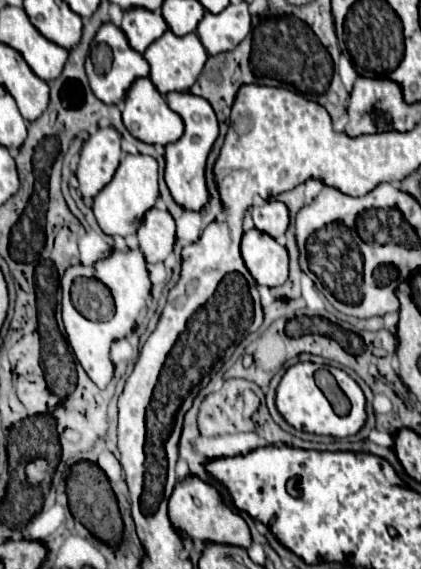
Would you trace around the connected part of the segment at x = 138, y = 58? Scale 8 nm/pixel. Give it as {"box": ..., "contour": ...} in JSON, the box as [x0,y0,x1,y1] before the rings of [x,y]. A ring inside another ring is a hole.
{"box":[85,22,149,104],"contour":[[[109,22],[109,24],[103,24],[103,26],[99,28],[97,36],[93,38],[93,42],[91,42],[91,48],[89,48],[89,56],[87,56],[87,62],[85,62],[85,70],[87,70],[87,76],[89,76],[89,84],[91,84],[91,90],[93,90],[93,94],[95,94],[95,96],[97,96],[101,102],[105,102],[105,104],[119,104],[119,102],[123,102],[123,100],[125,100],[125,96],[127,96],[127,90],[131,88],[131,84],[133,84],[137,78],[147,78],[147,76],[149,76],[149,66],[147,66],[147,60],[145,60],[145,58],[143,58],[139,52],[131,50],[131,46],[129,46],[129,42],[127,42],[125,34],[121,32],[121,28],[117,28],[117,26],[115,26],[115,24],[111,24],[111,22]],[[101,44],[105,44],[105,46],[109,48],[109,54],[111,54],[111,58],[109,58],[109,60],[107,60],[107,56],[105,56],[105,54],[103,54],[103,52],[97,48],[97,46],[101,46]]]}

